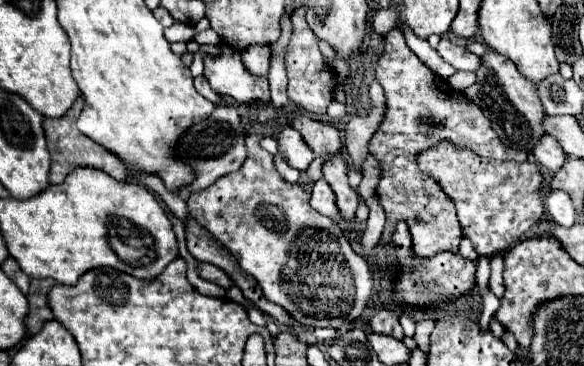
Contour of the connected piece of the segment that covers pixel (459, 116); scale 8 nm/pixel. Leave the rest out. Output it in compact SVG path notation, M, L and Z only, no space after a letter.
M394 27L384 37L386 49L376 67L376 81L384 89L386 115L378 131L370 139L370 153L380 161L380 179L376 187L376 197L386 213L386 227L382 239L376 247L378 269L384 277L394 277L394 263L390 261L392 233L398 221L406 221L412 235L412 253L418 257L434 257L442 251L458 253L462 239L462 229L456 219L456 209L452 199L434 183L432 177L420 173L416 167L416 153L436 145L440 139L450 139L460 147L468 147L480 157L488 159L514 159L526 161L526 151L510 149L502 145L496 137L490 121L484 117L482 109L468 101L460 91L454 91L450 83L432 73L416 53L406 45L404 33Z

